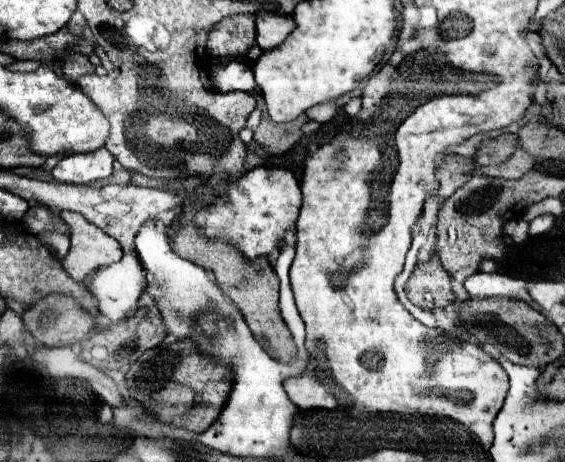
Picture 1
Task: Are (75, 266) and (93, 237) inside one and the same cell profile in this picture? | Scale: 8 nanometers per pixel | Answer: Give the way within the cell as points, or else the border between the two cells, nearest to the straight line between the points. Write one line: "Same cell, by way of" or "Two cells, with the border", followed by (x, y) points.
Same cell, by way of (90, 252)

